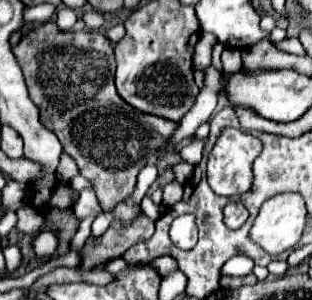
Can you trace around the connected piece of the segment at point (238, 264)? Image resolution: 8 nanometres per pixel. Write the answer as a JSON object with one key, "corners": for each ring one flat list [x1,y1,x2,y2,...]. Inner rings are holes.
{"corners":[[238,254,234,258,230,258,224,266,222,266,222,274,224,276,244,276,244,274,250,274,254,268,254,262,244,256,244,254]]}

